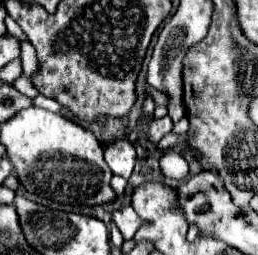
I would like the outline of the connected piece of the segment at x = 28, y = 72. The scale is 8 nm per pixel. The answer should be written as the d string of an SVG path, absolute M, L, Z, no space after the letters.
M20 42L20 46L22 46L22 56L20 56L20 60L22 60L24 76L26 76L28 80L32 80L32 76L34 76L36 70L38 70L38 58L36 58L36 52L34 52L34 48L32 48L30 44Z

